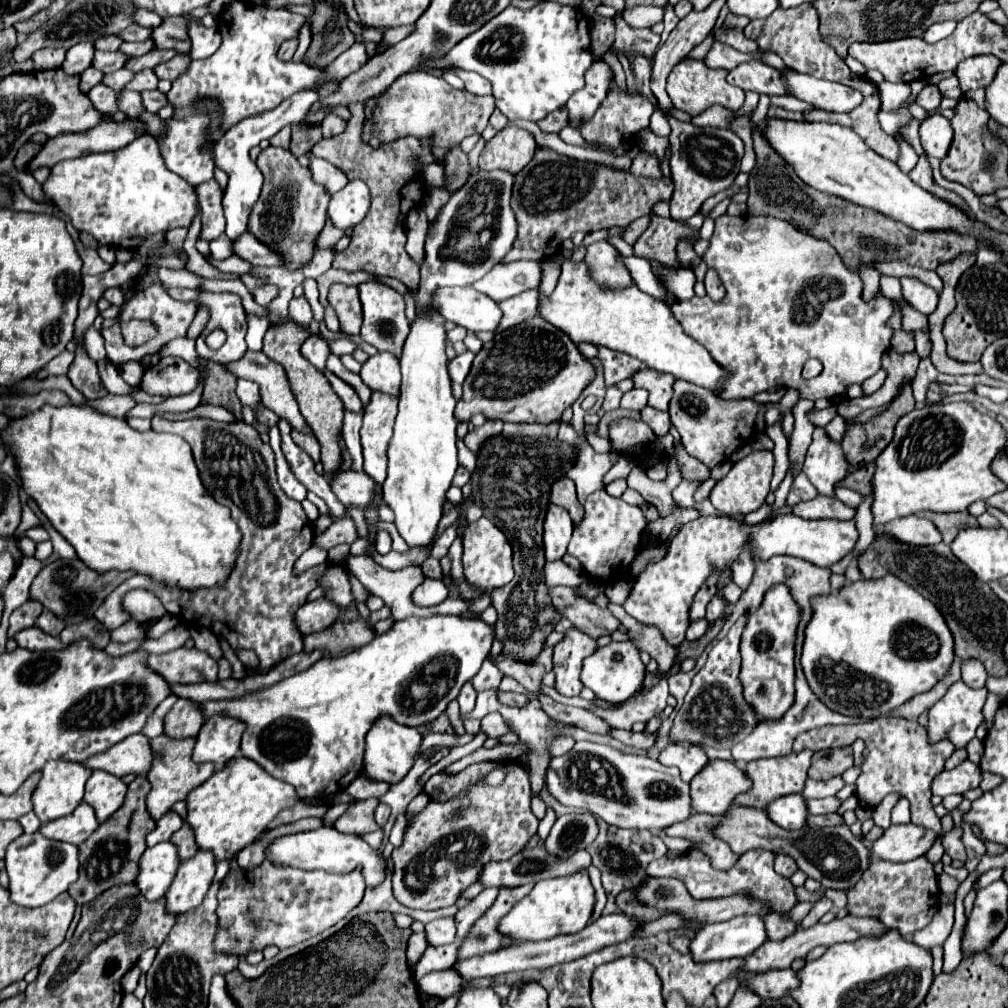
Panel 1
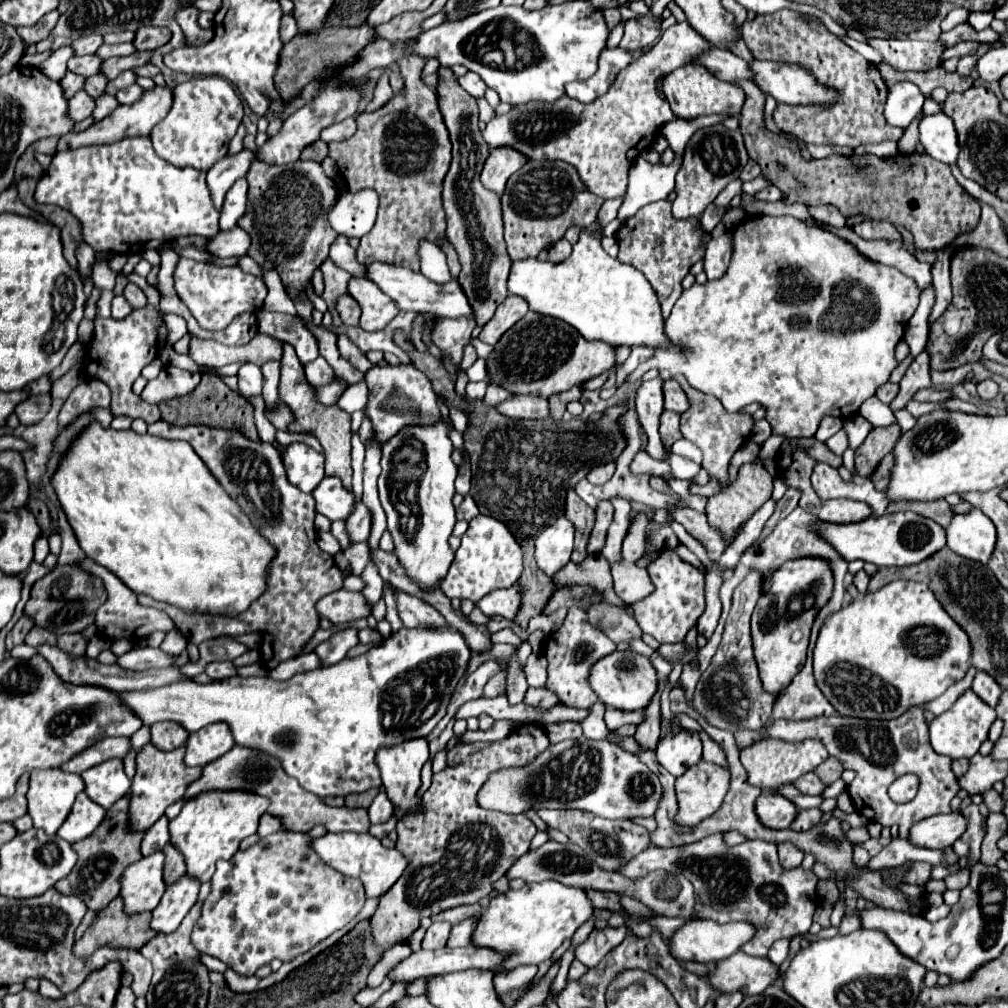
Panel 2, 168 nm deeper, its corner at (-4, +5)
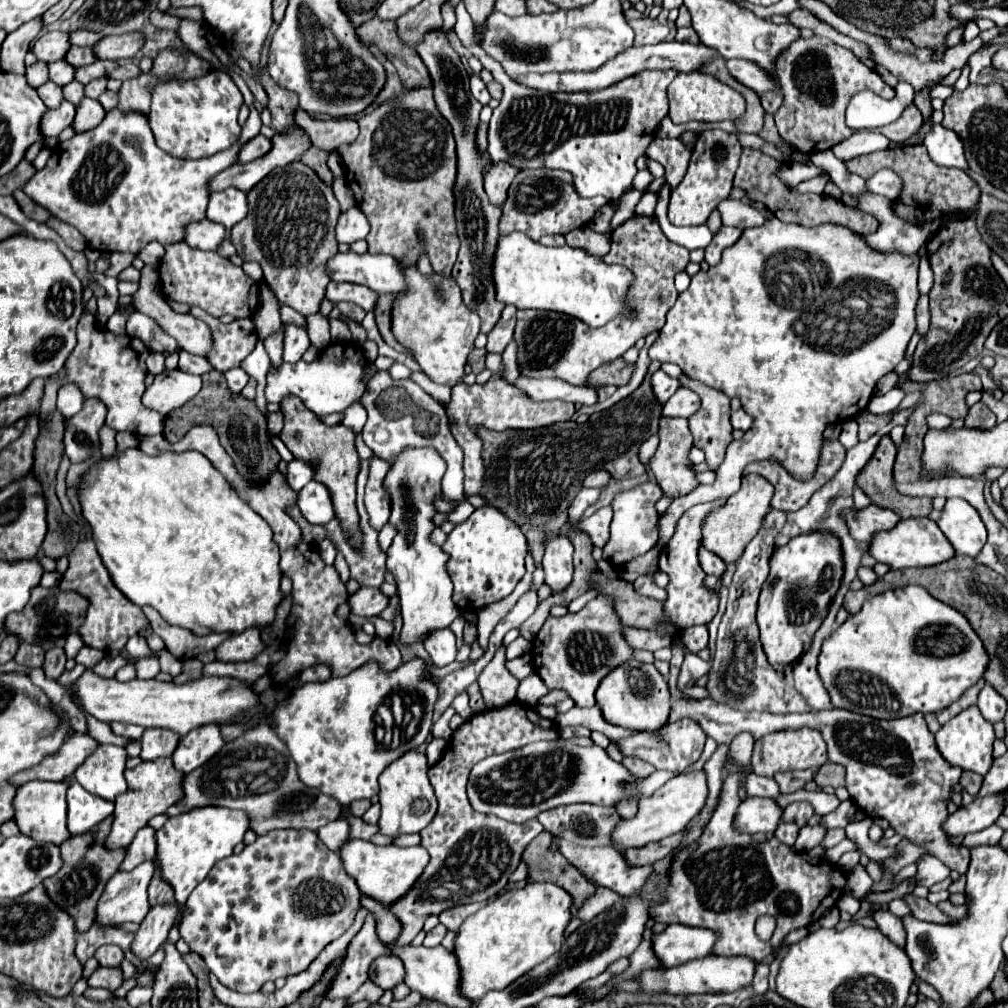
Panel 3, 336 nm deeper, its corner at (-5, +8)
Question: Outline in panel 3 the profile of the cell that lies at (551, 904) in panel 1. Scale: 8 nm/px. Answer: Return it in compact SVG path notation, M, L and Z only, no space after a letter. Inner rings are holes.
M531 882L525 888L507 890L485 908L469 916L457 932L455 956L461 966L461 992L469 1000L479 1000L489 990L503 990L513 980L559 952L563 932L571 920L573 898L567 890Z

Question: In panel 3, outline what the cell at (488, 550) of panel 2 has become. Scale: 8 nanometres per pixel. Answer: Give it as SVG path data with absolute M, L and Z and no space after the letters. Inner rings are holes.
M491 506L477 508L463 524L457 524L443 550L451 554L447 570L455 586L453 602L467 612L477 612L487 604L503 600L525 574L527 540L523 532L503 512Z

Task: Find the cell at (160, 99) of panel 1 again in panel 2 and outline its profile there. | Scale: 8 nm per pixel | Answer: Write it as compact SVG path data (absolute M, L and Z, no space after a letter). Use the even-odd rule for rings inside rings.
M130 85L130 87L118 89L114 97L116 97L116 101L118 101L120 105L126 105L126 103L134 103L136 99L140 99L140 95L142 95L142 89L140 89L138 85Z

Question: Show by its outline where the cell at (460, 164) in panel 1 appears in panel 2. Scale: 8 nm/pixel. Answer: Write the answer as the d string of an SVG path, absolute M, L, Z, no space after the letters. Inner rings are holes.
M438 67L438 107L444 117L444 123L450 131L452 141L452 165L444 179L444 209L446 209L446 221L448 221L448 239L454 245L462 271L458 277L458 283L468 297L468 303L474 313L474 321L484 327L496 307L508 297L506 281L510 271L510 257L506 251L506 243L502 237L502 211L500 211L500 197L492 195L492 191L484 189L480 183L480 173L484 167L484 161L490 153L490 147L484 143L480 127L478 127L478 103L476 99L464 91L448 67Z

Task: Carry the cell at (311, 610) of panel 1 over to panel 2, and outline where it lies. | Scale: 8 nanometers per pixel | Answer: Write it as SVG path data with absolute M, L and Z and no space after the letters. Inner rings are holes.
M340 589L320 599L320 603L316 603L316 609L320 611L320 617L328 617L332 623L346 623L366 619L372 605L364 599L362 593Z

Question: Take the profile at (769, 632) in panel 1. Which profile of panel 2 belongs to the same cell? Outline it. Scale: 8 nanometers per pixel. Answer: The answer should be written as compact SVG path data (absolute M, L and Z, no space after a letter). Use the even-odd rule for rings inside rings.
M800 557L786 561L764 583L762 595L752 615L752 639L754 639L754 655L760 669L760 679L768 693L782 693L792 681L792 677L804 665L812 623L818 611L830 601L832 589L834 589L832 567L826 559L820 557ZM796 629L804 633L800 643L790 641L790 635Z

